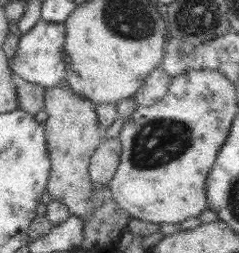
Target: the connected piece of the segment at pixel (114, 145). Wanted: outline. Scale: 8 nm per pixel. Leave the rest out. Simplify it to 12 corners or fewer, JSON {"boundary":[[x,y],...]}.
{"boundary":[[105,140],[91,156],[89,175],[107,186],[117,171],[122,145]]}

